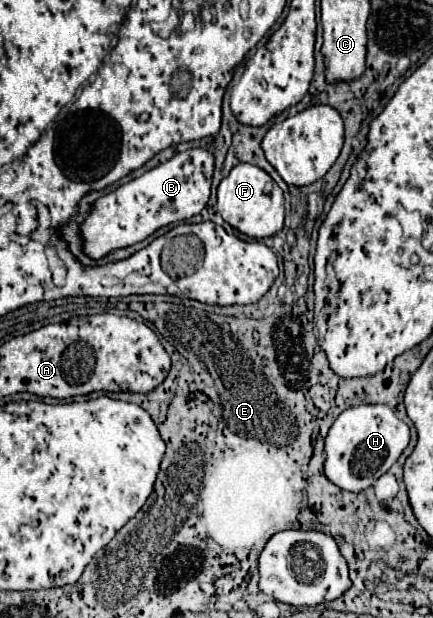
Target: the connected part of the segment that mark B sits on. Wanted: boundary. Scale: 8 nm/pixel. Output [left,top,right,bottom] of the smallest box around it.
[80,148,214,260]

